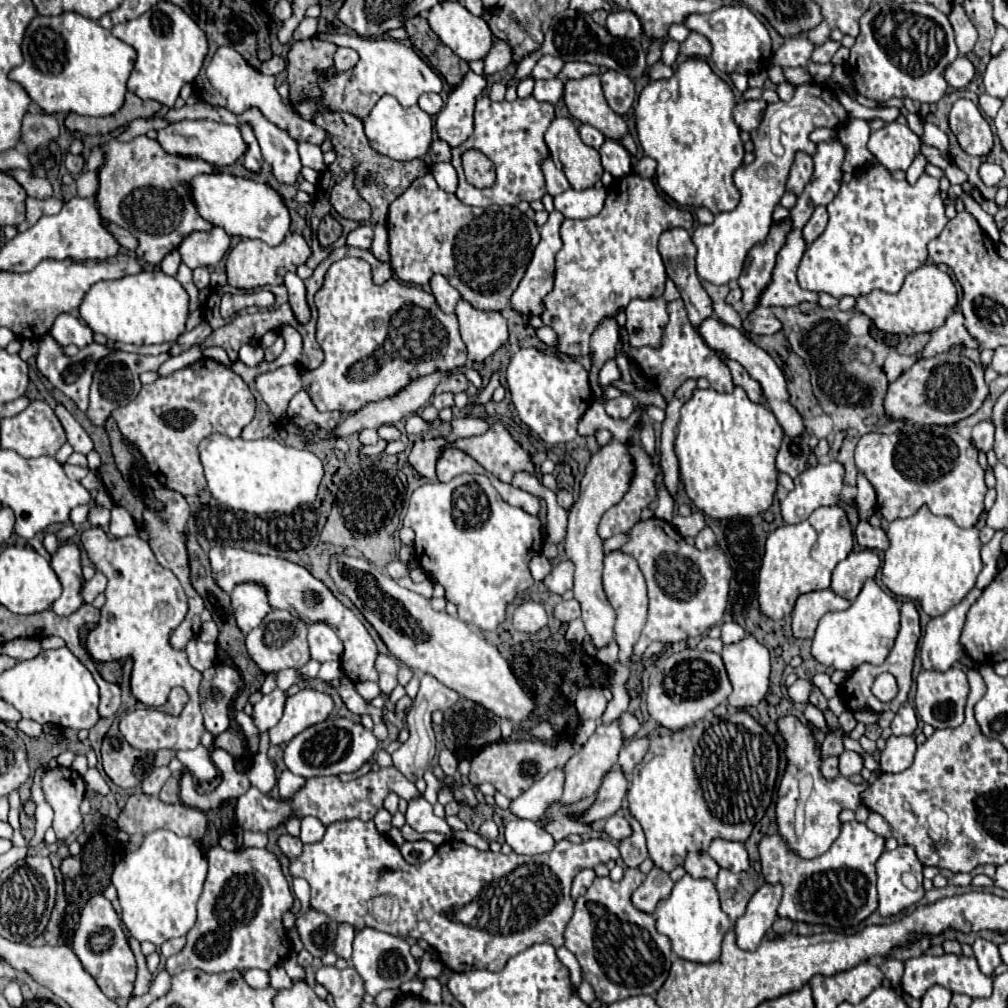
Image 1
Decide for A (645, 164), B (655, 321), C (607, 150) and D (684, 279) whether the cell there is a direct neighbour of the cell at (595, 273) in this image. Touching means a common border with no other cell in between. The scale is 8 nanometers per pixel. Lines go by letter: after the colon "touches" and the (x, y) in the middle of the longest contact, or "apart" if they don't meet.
A: touches (642, 176)
B: touches (643, 298)
C: touches (623, 176)
D: touches (658, 249)

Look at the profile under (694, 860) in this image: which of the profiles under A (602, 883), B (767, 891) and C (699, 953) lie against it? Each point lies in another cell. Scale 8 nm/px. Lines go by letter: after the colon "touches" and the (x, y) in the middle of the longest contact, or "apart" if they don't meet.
A: apart
B: apart
C: touches (699, 877)

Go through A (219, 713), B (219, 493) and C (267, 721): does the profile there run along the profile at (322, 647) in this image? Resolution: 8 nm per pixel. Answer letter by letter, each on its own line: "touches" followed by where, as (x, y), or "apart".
A: apart
B: apart
C: apart

